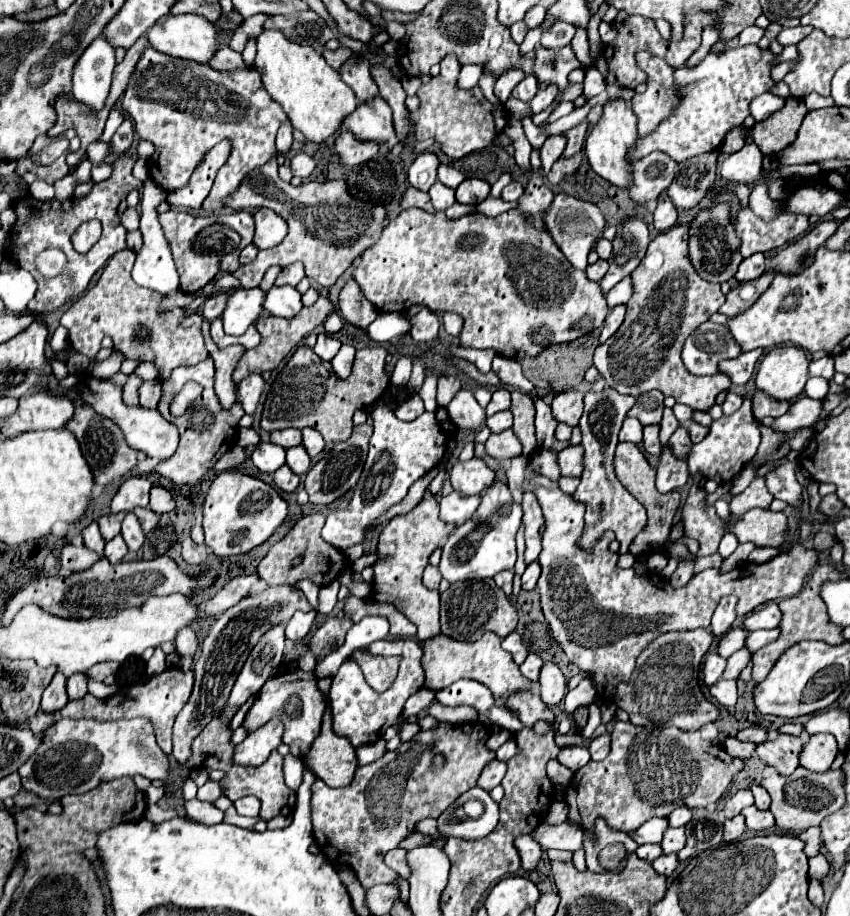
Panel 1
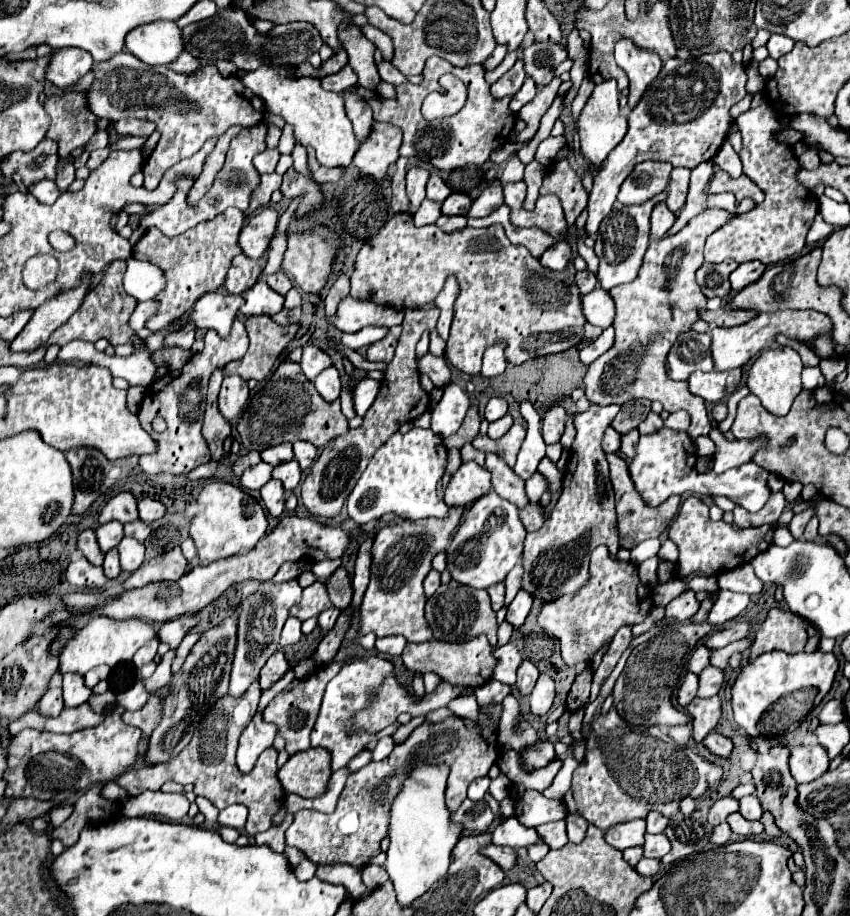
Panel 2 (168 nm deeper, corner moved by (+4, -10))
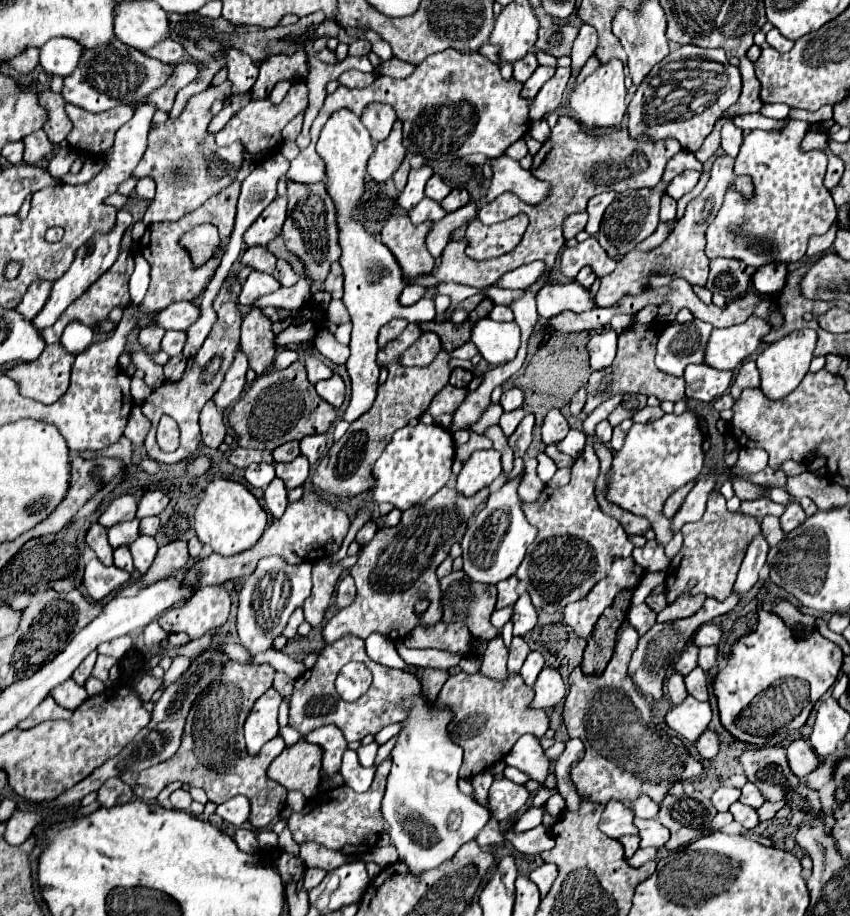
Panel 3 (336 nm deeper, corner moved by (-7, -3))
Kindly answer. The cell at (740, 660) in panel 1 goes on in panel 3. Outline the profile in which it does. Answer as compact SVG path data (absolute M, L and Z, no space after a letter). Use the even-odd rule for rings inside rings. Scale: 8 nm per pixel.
M693 670L691 674L685 676L687 682L687 690L691 696L695 696L697 700L709 700L709 690L711 690L711 676L705 670Z

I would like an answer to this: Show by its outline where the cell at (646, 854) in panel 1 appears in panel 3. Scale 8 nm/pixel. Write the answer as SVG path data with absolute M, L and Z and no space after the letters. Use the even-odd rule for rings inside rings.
M623 836L623 838L619 838L619 842L623 844L623 848L625 848L625 854L627 854L627 858L631 858L637 850L639 850L639 836Z

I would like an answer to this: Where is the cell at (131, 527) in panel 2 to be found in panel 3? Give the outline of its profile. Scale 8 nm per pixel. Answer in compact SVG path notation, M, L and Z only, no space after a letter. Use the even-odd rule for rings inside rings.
M151 516L151 518L143 518L141 526L139 526L139 534L147 534L147 536L155 536L159 528L159 516Z

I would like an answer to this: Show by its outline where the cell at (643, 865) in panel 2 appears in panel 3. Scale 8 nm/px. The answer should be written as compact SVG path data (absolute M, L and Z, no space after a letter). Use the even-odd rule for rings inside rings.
M639 848L639 850L635 852L635 856L629 858L629 862L631 862L631 866L639 868L639 866L643 866L645 862L655 860L655 856L657 856L657 848Z

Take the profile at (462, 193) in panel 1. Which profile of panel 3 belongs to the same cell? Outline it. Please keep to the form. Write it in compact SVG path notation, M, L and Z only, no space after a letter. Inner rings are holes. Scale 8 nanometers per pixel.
M455 188L451 190L451 194L441 202L441 206L447 210L447 212L453 212L461 206L465 206L469 202L469 192L465 188Z

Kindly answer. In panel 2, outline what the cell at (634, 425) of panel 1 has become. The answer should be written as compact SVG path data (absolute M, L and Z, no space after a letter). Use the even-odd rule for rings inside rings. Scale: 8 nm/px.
M608 427L608 429L604 431L604 441L602 441L602 445L604 445L604 451L606 451L606 453L616 453L616 451L620 449L620 433L616 433L612 427Z

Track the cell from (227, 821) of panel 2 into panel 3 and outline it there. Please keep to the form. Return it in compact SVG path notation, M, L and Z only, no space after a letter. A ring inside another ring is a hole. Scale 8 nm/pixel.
M235 796L223 804L217 806L215 810L225 822L233 824L233 826L245 826L249 820L249 812L251 812L251 802L245 796Z

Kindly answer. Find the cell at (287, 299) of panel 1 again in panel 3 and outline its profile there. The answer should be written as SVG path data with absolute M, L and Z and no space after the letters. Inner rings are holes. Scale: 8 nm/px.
M251 272L249 278L243 284L241 296L239 296L239 304L241 306L253 306L253 302L265 294L273 294L281 288L281 284L269 276L269 274L259 274L259 272Z

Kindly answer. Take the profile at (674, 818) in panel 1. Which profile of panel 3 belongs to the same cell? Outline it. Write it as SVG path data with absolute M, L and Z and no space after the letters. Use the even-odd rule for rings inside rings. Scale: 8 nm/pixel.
M643 796L643 798L639 798L639 802L633 802L633 804L629 804L629 806L635 810L637 818L657 820L657 814L659 814L659 804L657 804L657 802L653 802L649 796Z

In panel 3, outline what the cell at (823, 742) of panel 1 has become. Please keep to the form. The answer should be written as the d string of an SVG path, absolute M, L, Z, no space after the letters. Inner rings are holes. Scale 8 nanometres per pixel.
M795 740L787 746L787 758L789 758L789 766L797 776L807 776L813 770L817 770L821 766L821 760L817 756L817 752L805 742L805 740Z

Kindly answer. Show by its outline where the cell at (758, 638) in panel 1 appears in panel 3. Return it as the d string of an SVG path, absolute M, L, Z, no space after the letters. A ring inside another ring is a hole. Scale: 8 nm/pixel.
M707 646L699 650L699 666L707 672L717 666L717 658L719 658L719 646Z

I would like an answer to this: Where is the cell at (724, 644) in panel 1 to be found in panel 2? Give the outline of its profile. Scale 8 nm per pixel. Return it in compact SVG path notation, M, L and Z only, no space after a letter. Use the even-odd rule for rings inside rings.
M702 643L696 645L696 649L692 651L692 655L690 655L688 663L686 663L686 669L698 675L704 667L708 667L708 657L710 657L710 649L704 647Z

